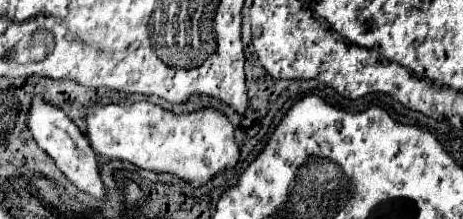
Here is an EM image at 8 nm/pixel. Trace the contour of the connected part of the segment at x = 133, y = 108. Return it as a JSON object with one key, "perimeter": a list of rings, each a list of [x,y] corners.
{"perimeter":[[[139,101],[133,105],[115,105],[115,103],[91,105],[87,107],[85,125],[87,125],[87,139],[95,153],[103,157],[111,157],[111,159],[129,161],[141,169],[169,171],[185,181],[191,181],[195,187],[203,185],[205,181],[209,181],[215,173],[223,171],[225,167],[233,167],[239,159],[239,147],[235,143],[231,121],[227,119],[225,113],[221,113],[219,109],[211,105],[199,107],[191,113],[181,113],[181,115],[167,111],[159,105],[153,105],[149,101]]]}

